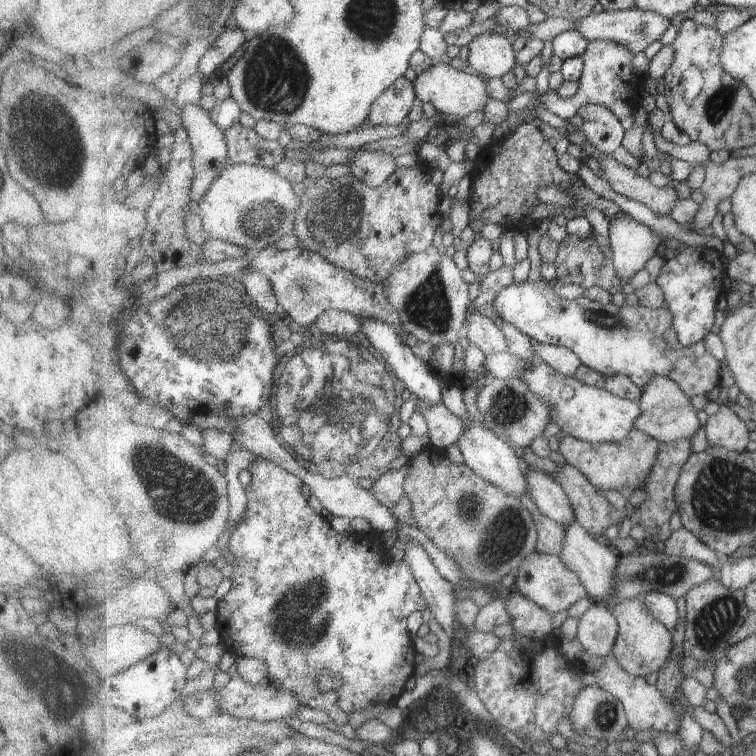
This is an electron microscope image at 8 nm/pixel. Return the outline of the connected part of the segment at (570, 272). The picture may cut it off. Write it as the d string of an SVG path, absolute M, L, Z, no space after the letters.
M567 232L565 238L560 242L559 258L554 265L557 275L555 280L559 280L563 284L578 284L583 289L601 286L605 290L611 290L611 288L613 290L614 288L618 291L629 282L628 280L621 280L617 276L617 270L613 262L614 258L607 258L603 254L603 250L597 244L595 235L593 234L589 238L579 238L579 236Z

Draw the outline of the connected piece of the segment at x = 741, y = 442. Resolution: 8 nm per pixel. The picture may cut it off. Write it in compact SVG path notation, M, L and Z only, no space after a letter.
M719 405L717 412L708 417L705 431L710 446L725 447L737 452L747 450L749 428L729 406Z

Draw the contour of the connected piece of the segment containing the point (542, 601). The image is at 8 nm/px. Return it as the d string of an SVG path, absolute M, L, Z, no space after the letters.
M536 551L523 562L515 578L512 590L519 591L523 596L527 596L527 598L536 602L541 608L545 608L552 613L569 610L581 598L588 596L587 587L584 585L582 578L579 578L579 574L575 574L575 571L571 570L571 567L567 566L567 563L555 554Z

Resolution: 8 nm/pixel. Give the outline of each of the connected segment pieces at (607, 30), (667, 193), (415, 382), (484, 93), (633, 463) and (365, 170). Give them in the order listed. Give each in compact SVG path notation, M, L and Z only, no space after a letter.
M637 6L631 9L621 11L603 11L601 13L591 13L581 20L576 20L577 30L589 41L593 40L613 40L617 44L627 46L633 54L639 54L643 50L647 50L647 46L651 46L653 42L659 42L663 38L663 34L671 25L677 21L653 12L653 10L643 10Z
M600 153L597 164L604 171L603 177L610 183L612 190L635 202L649 207L654 213L671 217L675 204L679 202L677 190L670 184L666 187L655 186L649 178L643 178L634 169L615 160L615 156Z
M363 318L363 330L369 344L375 348L379 354L383 354L383 358L388 365L395 370L395 374L403 379L404 385L412 393L412 397L418 402L427 402L427 404L443 404L443 390L437 375L425 364L426 362L417 356L413 349L404 341L404 338L397 334L395 327L383 320L375 320L375 318Z
M436 63L429 70L422 72L414 81L418 101L430 102L437 110L438 115L453 116L455 120L465 118L475 110L484 110L490 101L487 82L475 75L470 69L455 70L448 63Z
M634 429L629 438L621 442L592 443L573 438L569 435L559 436L558 452L570 465L578 468L600 490L637 490L647 482L659 454L658 440L647 436L643 431Z
M355 149L351 158L350 174L359 181L375 188L387 182L387 179L398 169L395 156L377 152L377 150Z

